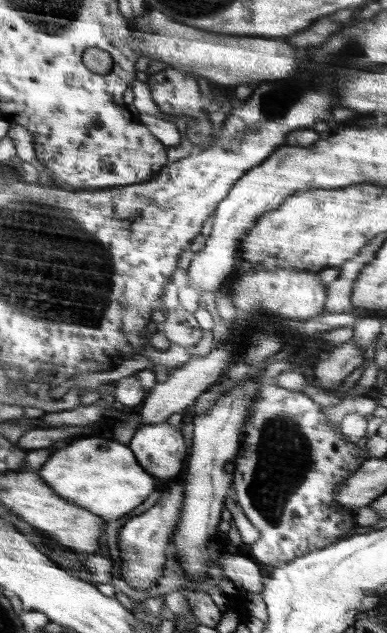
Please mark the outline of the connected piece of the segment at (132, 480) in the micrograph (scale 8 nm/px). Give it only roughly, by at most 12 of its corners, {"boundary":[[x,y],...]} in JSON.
{"boundary":[[90,436],[37,471],[106,522],[162,487],[132,449]]}

